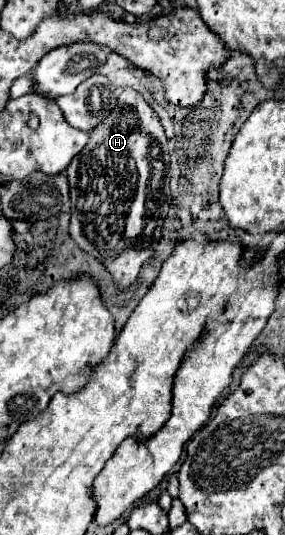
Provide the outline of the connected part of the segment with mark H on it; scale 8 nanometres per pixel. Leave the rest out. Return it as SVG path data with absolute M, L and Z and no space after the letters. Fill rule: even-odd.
M125 89L111 115L103 119L89 133L89 143L81 149L79 155L67 167L67 179L71 187L71 223L69 235L71 239L87 253L99 255L105 269L111 273L115 285L129 287L137 275L141 265L153 255L157 239L157 231L161 233L163 221L171 207L171 191L169 191L169 145L165 131L157 113L145 103L141 93L133 89ZM157 143L157 159L151 157L151 149Z

